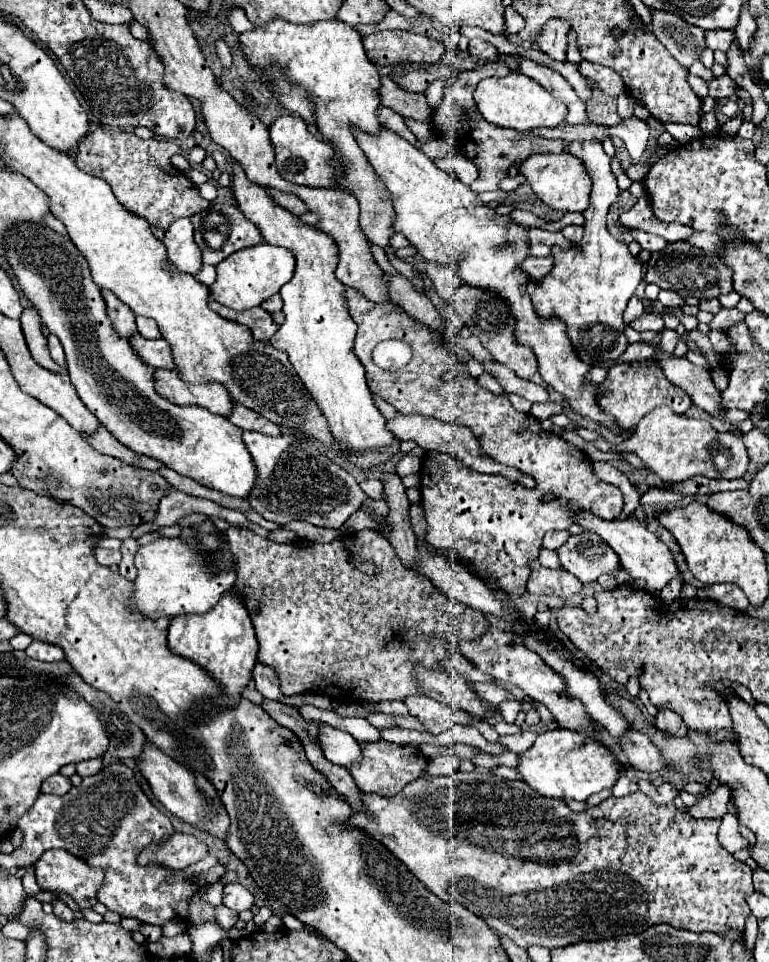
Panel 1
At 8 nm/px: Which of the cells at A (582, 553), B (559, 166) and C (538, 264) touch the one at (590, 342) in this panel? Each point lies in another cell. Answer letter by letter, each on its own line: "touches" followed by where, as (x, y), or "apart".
A: apart
B: touches (587, 172)
C: touches (547, 273)

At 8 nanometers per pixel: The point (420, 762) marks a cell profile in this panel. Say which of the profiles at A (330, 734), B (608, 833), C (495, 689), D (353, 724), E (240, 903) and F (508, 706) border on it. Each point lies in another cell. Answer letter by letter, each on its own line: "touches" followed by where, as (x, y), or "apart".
A: touches (360, 756)
B: touches (397, 793)
C: apart
D: touches (370, 742)
E: apart
F: apart

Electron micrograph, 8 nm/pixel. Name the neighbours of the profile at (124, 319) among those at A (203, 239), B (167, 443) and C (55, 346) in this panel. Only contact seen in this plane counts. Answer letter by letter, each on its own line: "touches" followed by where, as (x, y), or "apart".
A: apart
B: touches (110, 320)
C: apart

